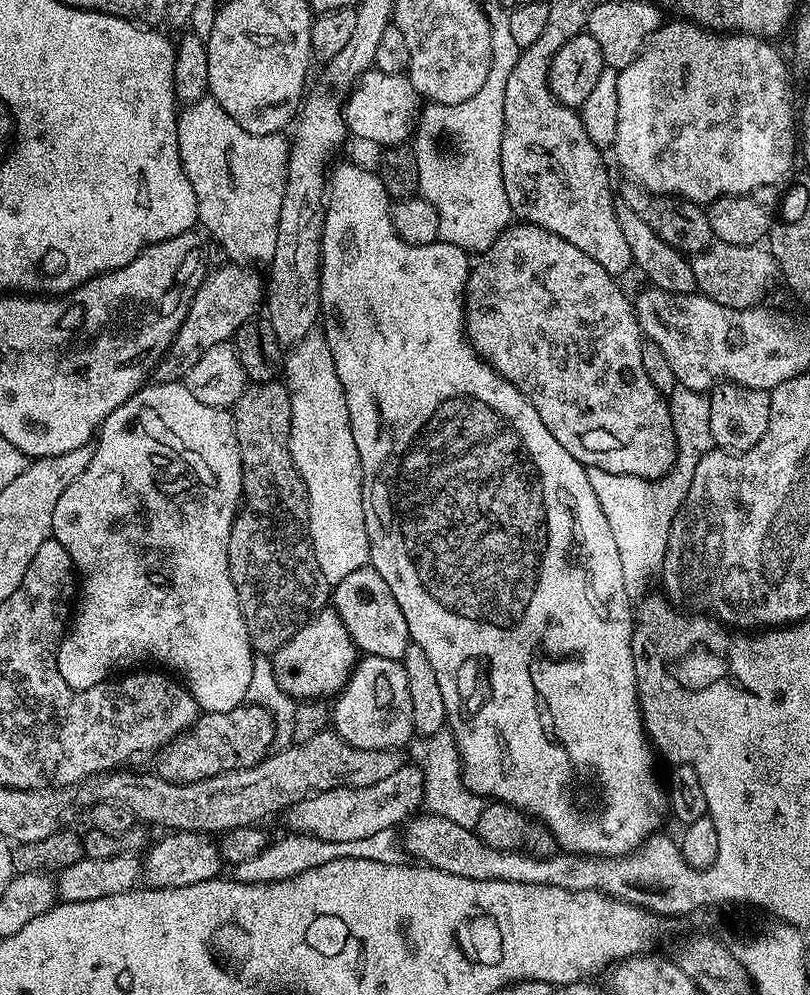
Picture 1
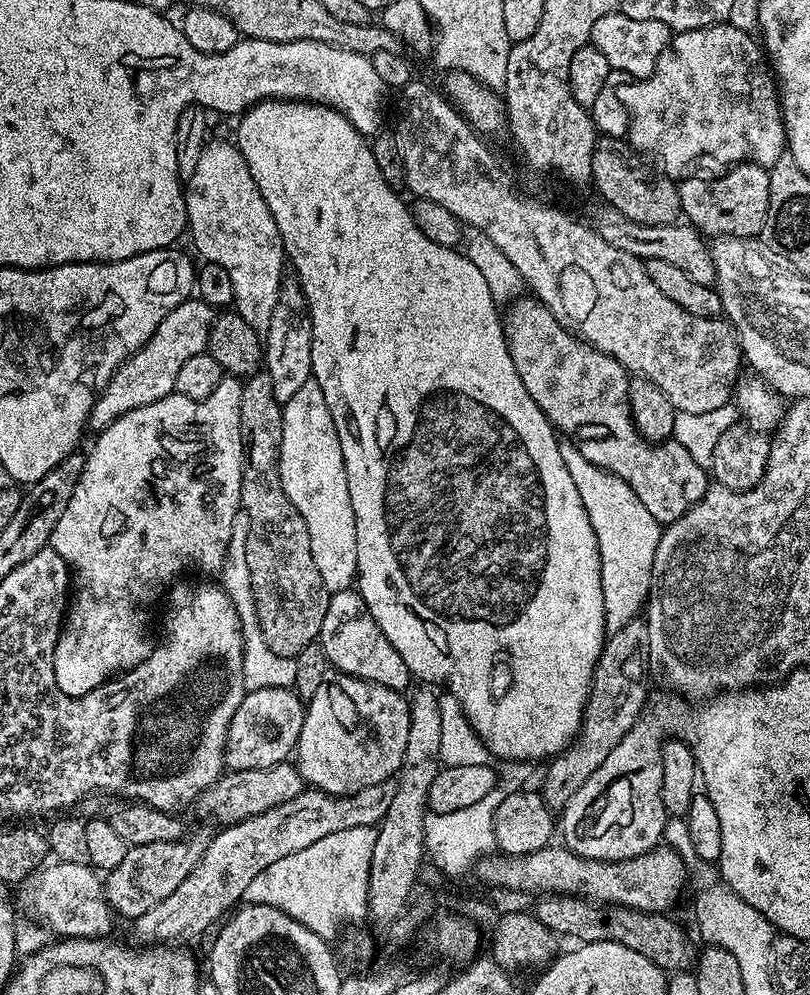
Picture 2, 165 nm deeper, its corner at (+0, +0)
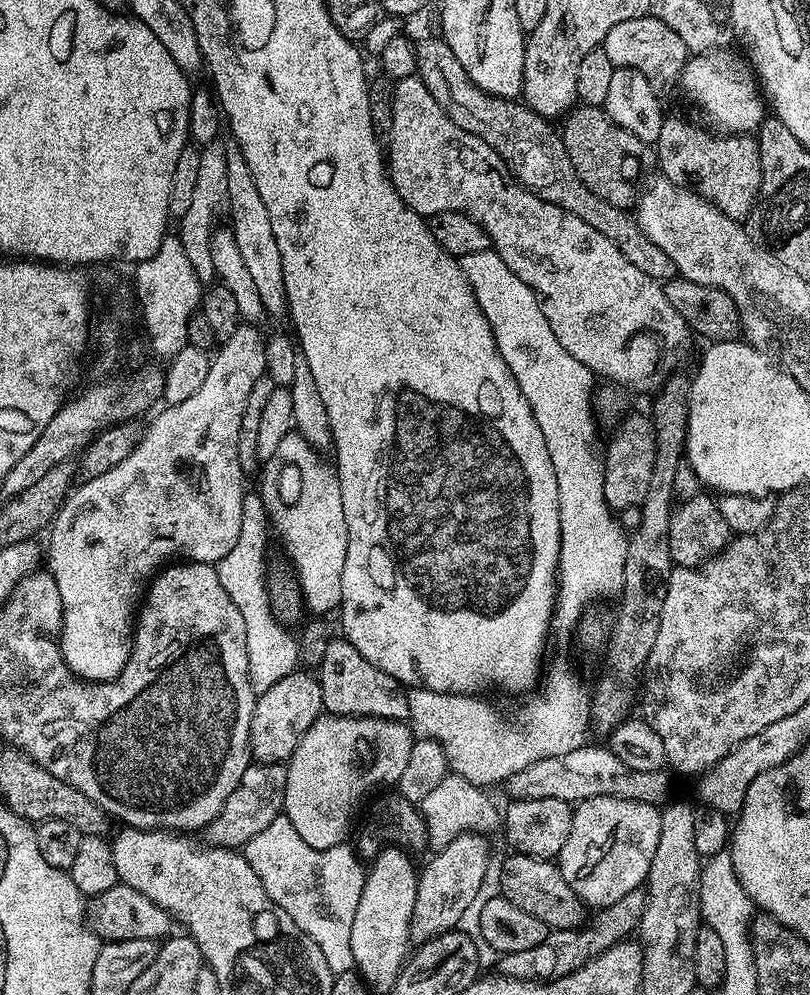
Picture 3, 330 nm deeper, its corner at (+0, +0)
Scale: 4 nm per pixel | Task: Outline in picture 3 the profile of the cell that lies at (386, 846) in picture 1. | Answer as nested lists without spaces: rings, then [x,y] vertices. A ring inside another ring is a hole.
[[[281,814],[274,818],[274,822],[270,822],[270,826],[266,826],[266,830],[262,830],[262,834],[254,834],[254,838],[250,838],[250,842],[242,849],[243,856],[250,862],[254,874],[258,874],[266,894],[278,906],[282,906],[282,910],[286,910],[286,914],[294,918],[296,925],[318,944],[318,950],[322,950],[326,966],[330,966],[333,974],[353,971],[354,957],[350,948],[350,930],[366,875],[365,865],[357,849],[348,847],[347,843],[342,843],[330,850],[314,850],[306,846],[302,838],[298,838],[298,830],[294,830],[294,826],[288,822],[288,817]]]

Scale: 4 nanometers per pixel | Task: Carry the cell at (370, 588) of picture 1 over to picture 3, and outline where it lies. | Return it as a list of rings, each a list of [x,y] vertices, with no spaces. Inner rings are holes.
[[[333,638],[326,646],[326,658],[318,669],[324,712],[334,716],[377,716],[387,720],[408,718],[408,692],[390,674],[378,670],[348,640]]]

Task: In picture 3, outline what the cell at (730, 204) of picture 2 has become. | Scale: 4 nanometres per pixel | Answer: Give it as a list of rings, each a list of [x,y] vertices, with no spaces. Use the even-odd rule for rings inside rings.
[[[665,115],[662,134],[658,134],[654,145],[659,175],[681,186],[689,184],[692,191],[709,200],[722,214],[743,221],[751,217],[756,197],[760,195],[759,143],[748,134],[717,134],[701,124]]]

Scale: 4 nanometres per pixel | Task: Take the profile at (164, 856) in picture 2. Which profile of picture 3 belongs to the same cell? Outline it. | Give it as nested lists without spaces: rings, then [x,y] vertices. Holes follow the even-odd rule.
[[[249,763],[234,794],[226,798],[226,806],[222,806],[218,818],[203,828],[203,839],[218,848],[243,849],[250,838],[254,838],[254,834],[262,834],[262,830],[266,830],[266,826],[270,826],[270,822],[274,822],[274,818],[283,813],[287,781],[288,769],[284,764]]]

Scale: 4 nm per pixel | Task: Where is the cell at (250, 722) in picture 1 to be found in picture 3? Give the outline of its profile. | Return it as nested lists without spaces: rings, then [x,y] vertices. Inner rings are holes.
[[[307,671],[291,672],[282,682],[270,686],[270,690],[256,697],[254,714],[250,718],[250,742],[252,760],[262,764],[284,764],[294,754],[298,742],[314,726],[324,712],[319,679]]]

